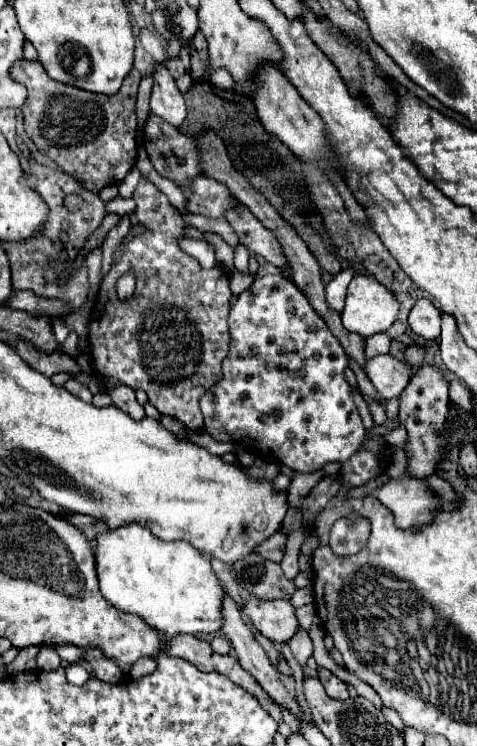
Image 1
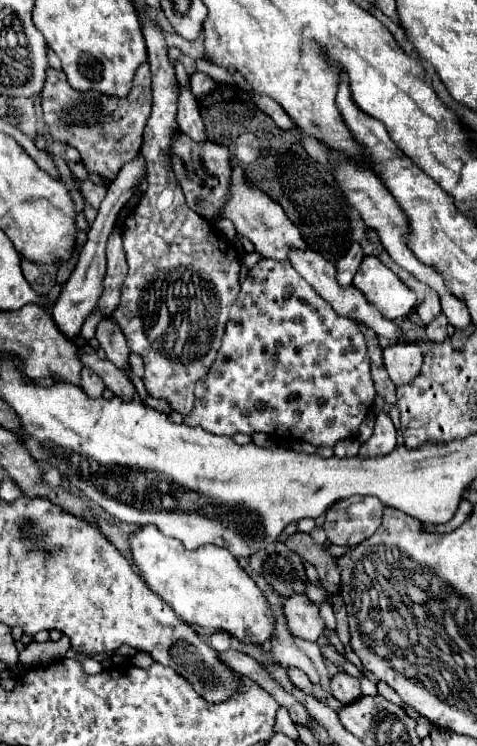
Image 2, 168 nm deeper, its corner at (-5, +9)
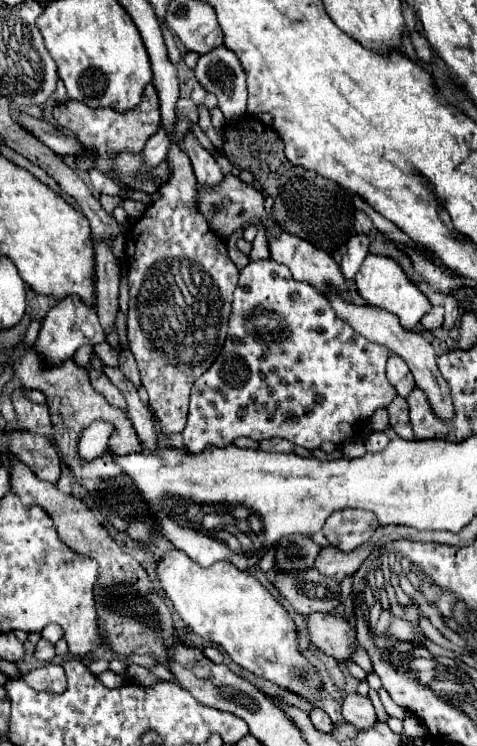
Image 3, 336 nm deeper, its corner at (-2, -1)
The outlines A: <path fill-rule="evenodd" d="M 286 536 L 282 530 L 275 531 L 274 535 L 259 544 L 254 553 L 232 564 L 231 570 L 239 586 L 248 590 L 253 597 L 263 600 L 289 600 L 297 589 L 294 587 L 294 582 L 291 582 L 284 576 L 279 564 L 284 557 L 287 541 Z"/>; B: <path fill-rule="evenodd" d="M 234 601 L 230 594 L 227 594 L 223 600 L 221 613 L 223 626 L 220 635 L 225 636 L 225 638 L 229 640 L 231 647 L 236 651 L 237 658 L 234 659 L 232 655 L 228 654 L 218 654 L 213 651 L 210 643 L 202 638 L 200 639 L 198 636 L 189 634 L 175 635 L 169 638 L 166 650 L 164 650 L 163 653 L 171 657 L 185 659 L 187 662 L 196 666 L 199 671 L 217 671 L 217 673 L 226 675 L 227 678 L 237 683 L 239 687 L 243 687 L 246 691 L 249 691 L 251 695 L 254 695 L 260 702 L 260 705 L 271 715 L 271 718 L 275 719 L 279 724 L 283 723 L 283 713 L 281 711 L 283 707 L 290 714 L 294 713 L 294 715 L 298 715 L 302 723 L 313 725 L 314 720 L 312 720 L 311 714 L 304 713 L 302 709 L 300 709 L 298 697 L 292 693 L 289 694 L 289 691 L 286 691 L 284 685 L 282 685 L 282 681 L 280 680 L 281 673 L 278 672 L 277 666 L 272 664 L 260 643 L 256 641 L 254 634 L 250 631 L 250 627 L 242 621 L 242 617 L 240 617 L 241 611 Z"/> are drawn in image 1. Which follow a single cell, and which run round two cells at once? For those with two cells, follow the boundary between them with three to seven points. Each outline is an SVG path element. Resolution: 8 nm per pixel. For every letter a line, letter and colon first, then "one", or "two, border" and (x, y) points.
A: two, border (255, 552), (267, 558), (278, 563)
B: two, border (237, 658), (239, 664), (281, 707)

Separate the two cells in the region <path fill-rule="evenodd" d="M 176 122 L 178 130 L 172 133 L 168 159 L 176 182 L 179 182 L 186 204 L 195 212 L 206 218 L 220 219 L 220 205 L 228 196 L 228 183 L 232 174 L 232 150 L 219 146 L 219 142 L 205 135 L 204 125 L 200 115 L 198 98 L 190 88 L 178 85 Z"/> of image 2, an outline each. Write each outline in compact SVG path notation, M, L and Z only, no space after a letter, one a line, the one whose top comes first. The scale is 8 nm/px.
M180 85L177 88L176 122L178 130L182 130L192 139L202 141L209 138L204 132L198 98L190 88Z
M182 130L172 133L168 159L176 182L179 182L186 204L195 212L206 218L220 219L220 205L228 196L228 183L232 174L233 164L229 164L229 155L232 161L232 150L215 144L219 142L213 138L198 141L192 139Z

